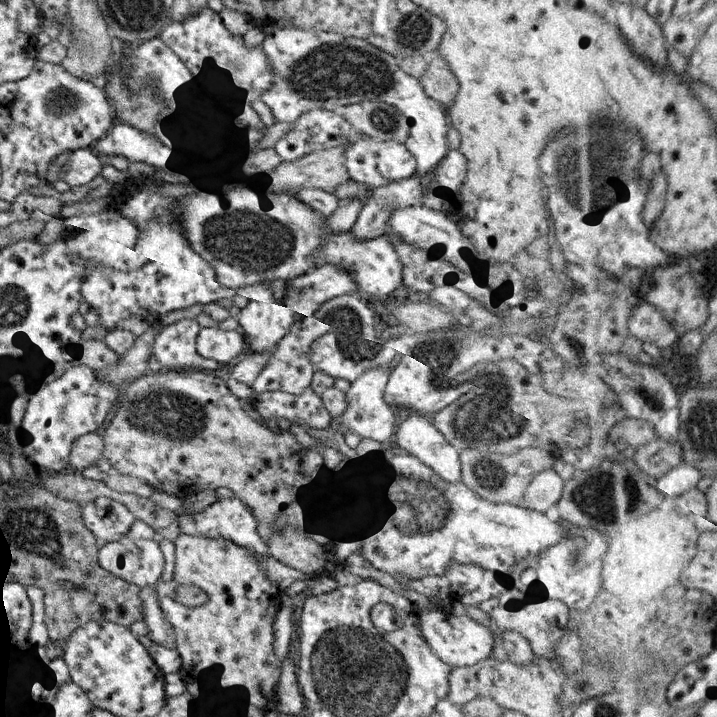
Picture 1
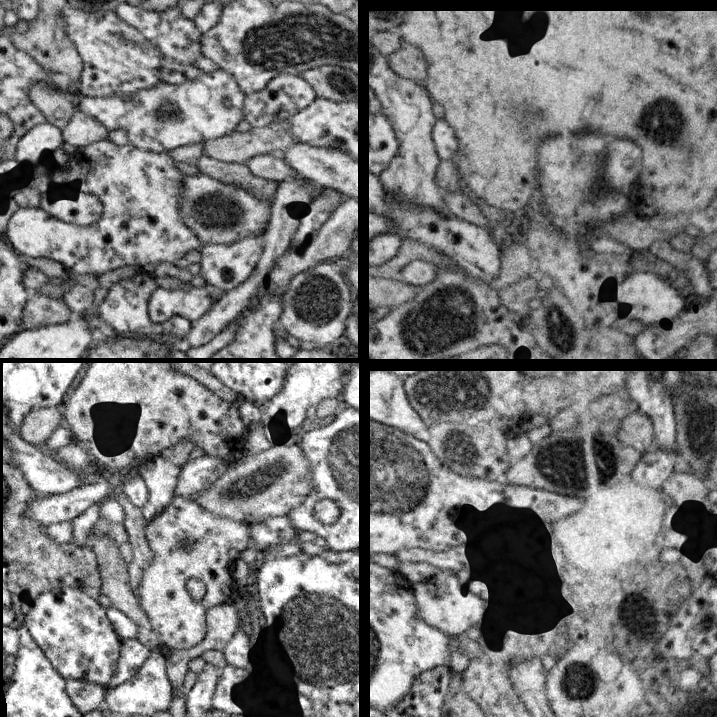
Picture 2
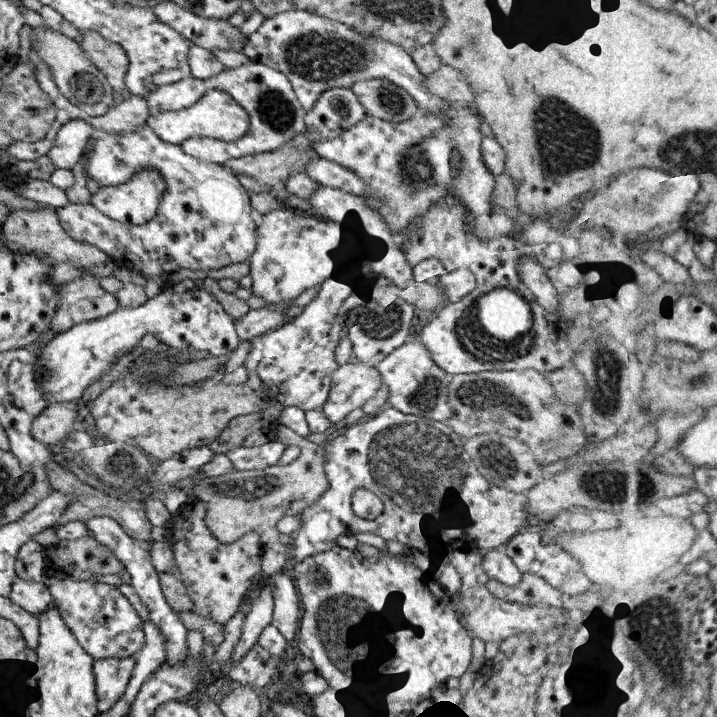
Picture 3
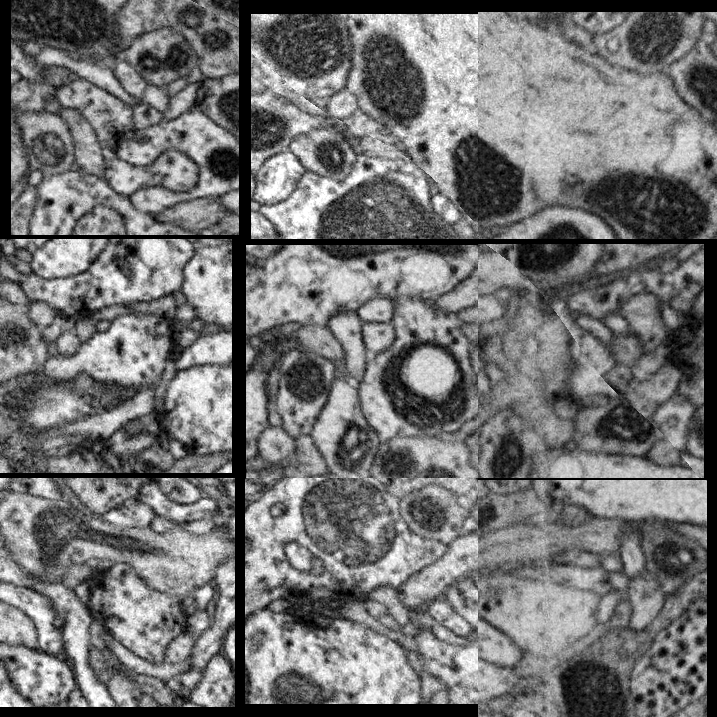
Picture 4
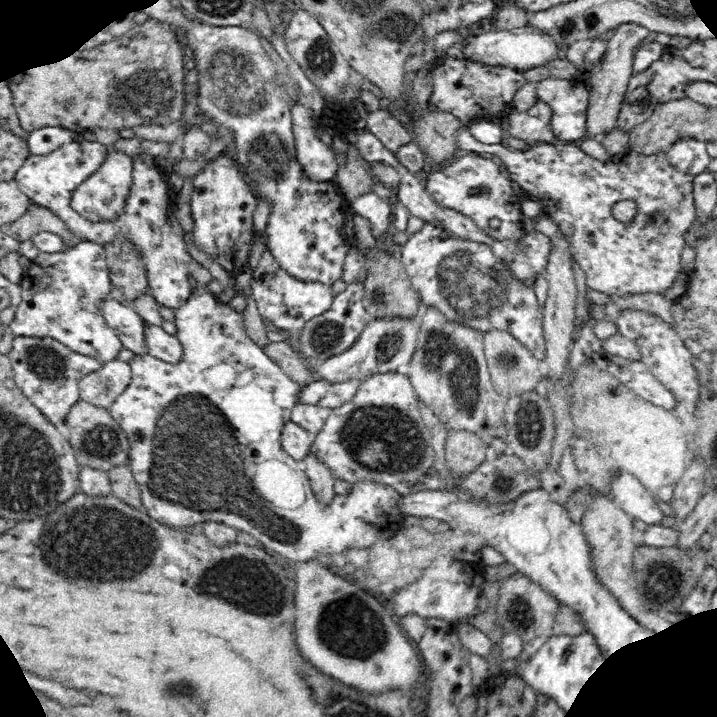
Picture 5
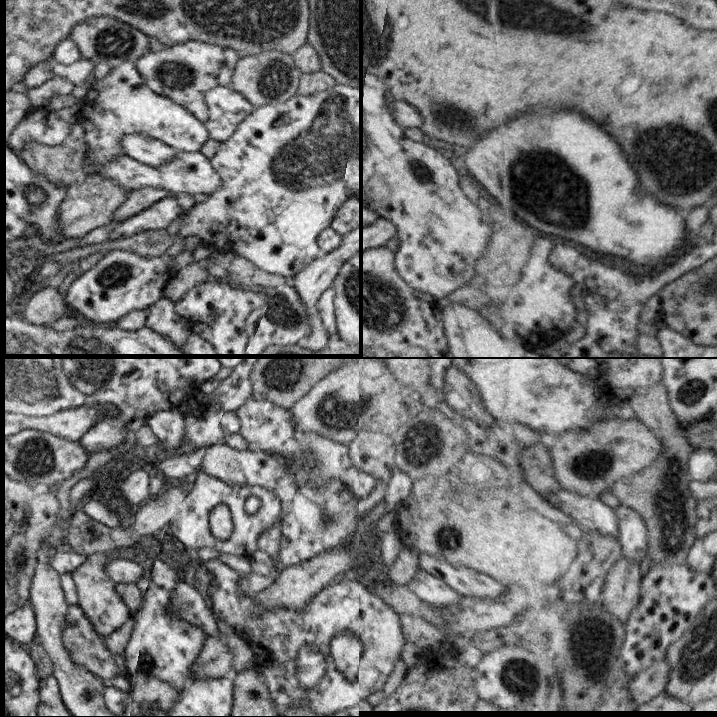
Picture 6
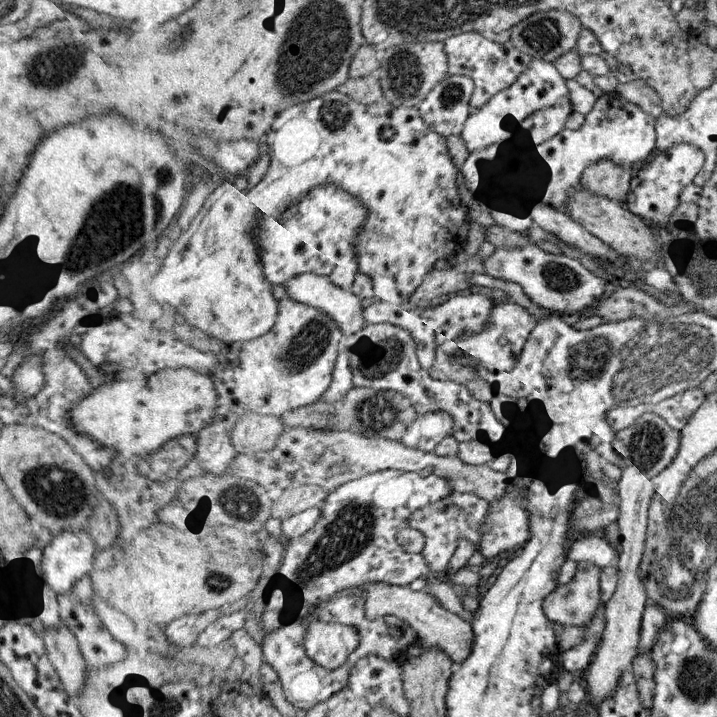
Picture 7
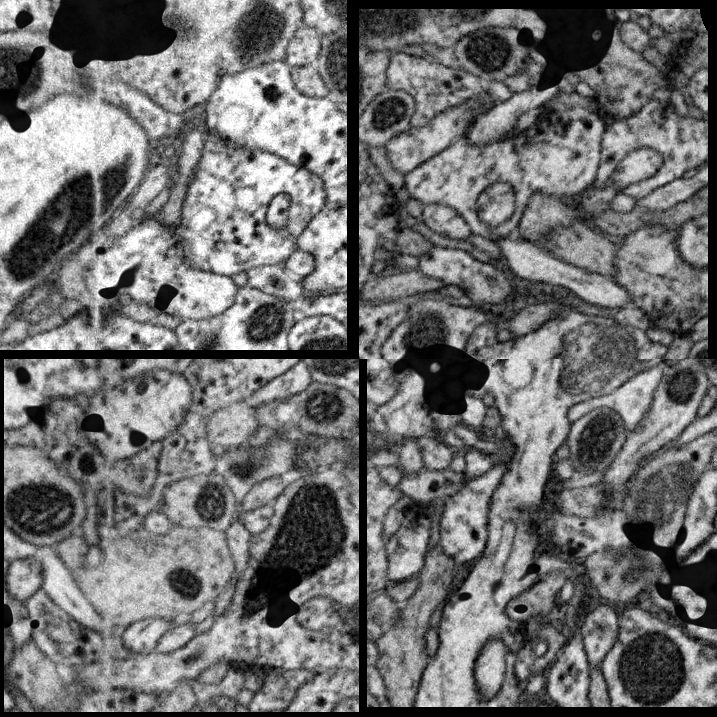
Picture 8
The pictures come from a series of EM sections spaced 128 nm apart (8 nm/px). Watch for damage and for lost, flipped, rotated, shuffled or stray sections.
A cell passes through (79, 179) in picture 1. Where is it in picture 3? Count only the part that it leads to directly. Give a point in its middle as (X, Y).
(69, 145)

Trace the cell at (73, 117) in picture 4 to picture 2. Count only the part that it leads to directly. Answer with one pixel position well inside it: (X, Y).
(46, 42)

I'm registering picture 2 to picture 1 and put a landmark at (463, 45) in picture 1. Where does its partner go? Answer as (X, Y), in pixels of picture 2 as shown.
(441, 22)

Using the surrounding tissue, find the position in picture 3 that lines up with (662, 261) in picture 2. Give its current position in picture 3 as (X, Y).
(706, 284)

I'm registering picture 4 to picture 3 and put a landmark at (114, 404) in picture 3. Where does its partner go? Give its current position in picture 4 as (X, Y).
(57, 455)

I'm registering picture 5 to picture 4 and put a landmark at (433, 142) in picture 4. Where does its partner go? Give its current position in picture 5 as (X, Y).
(181, 554)

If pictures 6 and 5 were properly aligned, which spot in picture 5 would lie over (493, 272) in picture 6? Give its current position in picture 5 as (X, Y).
(404, 551)

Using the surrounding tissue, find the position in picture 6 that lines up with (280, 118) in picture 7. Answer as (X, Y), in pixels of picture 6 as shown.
(380, 76)

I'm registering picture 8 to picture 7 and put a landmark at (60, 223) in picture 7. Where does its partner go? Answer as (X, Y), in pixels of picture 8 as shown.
(6, 212)

